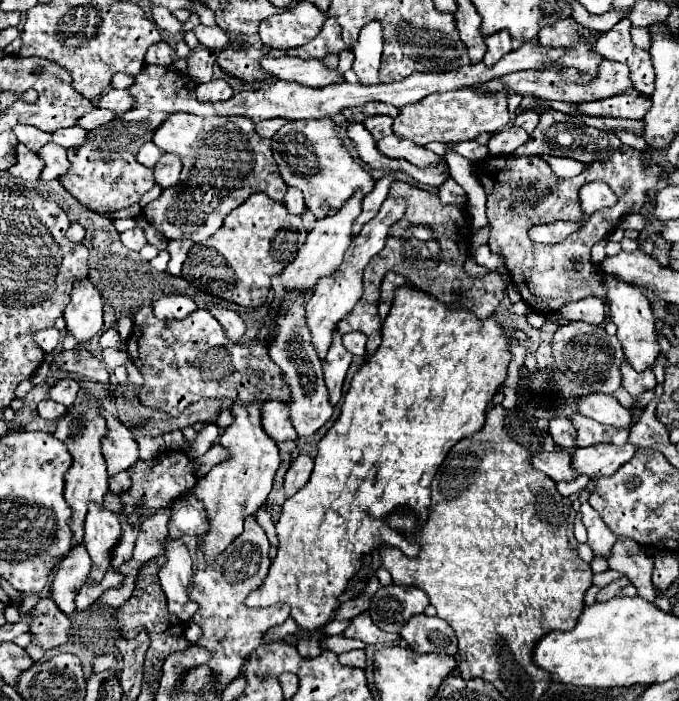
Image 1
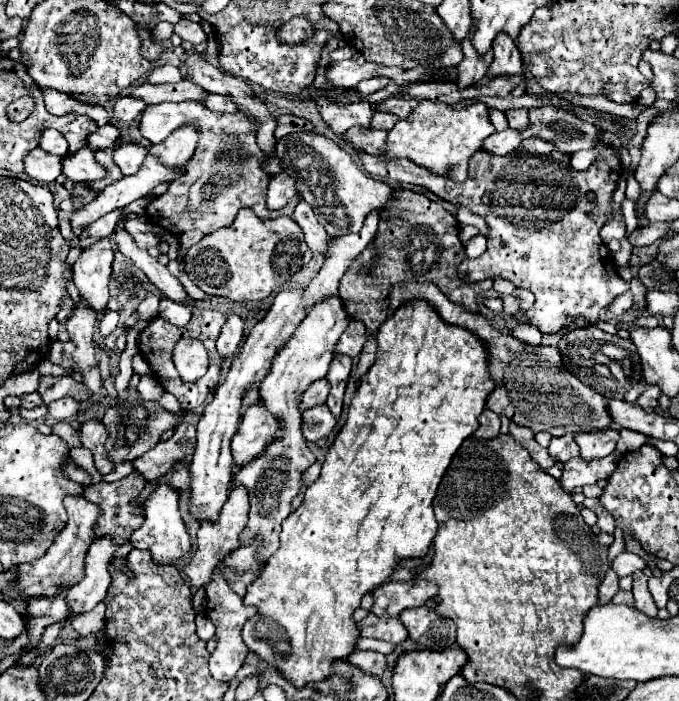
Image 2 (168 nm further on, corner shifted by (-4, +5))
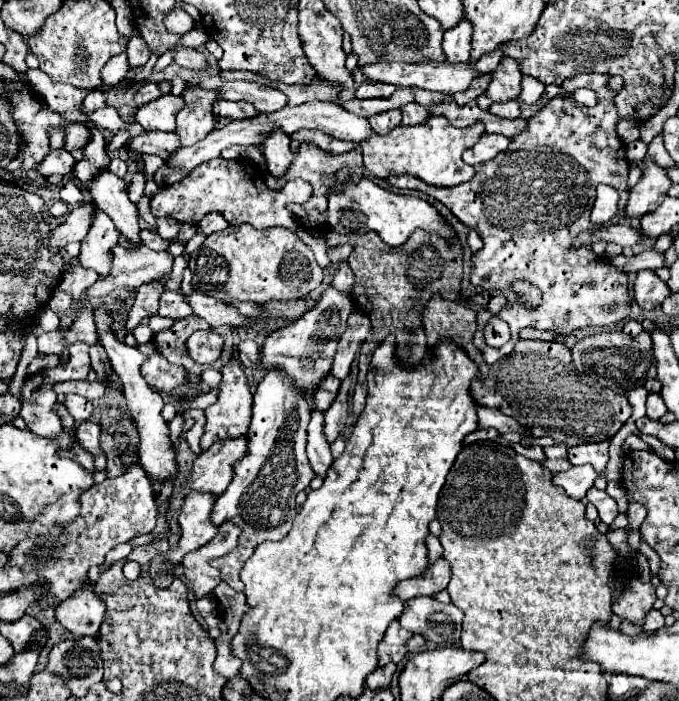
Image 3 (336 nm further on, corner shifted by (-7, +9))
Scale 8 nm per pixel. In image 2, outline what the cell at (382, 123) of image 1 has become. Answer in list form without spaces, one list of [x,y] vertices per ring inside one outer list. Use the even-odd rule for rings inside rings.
[[[375,112],[375,114],[373,114],[373,120],[371,120],[371,128],[373,128],[373,130],[391,130],[397,120],[399,120],[399,118],[393,116],[393,114]]]

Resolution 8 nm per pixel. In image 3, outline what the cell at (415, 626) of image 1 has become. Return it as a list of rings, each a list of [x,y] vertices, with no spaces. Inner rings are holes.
[[[412,598],[406,602],[406,612],[400,618],[400,626],[422,634],[436,646],[460,646],[462,612],[452,602],[442,604],[436,598]]]

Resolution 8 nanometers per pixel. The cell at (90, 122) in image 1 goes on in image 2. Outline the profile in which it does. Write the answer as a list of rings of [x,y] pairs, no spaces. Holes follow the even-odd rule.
[[[123,96],[123,98],[117,98],[117,102],[113,106],[113,116],[119,122],[131,122],[143,110],[145,110],[145,102],[143,100],[137,100],[133,96]]]

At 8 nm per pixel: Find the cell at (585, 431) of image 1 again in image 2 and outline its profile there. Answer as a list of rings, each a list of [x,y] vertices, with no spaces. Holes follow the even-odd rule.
[[[613,428],[595,430],[595,432],[577,432],[575,434],[575,442],[579,444],[581,456],[585,460],[593,460],[593,458],[613,454],[617,440],[619,440],[619,432],[613,430]]]

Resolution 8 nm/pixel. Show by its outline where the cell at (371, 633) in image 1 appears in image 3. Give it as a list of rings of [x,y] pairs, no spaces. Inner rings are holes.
[[[394,620],[394,622],[388,626],[388,630],[386,630],[386,634],[384,634],[384,638],[382,638],[380,646],[378,646],[380,666],[390,664],[390,662],[398,664],[398,662],[408,654],[406,642],[408,642],[410,636],[412,636],[412,632],[404,630],[404,628],[398,624],[398,620]]]

